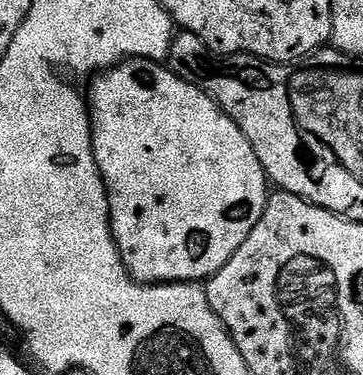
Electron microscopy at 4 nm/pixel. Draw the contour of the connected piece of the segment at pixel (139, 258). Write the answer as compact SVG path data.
M128 58L127 61L110 67L94 79L89 93L89 113L91 115L91 135L93 136L93 152L97 160L97 168L103 177L103 183L107 189L107 199L111 209L111 231L115 237L117 248L123 257L125 268L136 282L158 284L161 282L194 282L210 279L211 275L225 265L245 244L249 232L261 220L261 216L267 207L269 197L269 179L263 171L261 160L257 160L257 152L253 152L253 144L237 128L237 124L227 115L221 107L211 99L201 88L181 80L166 65L150 58Z

